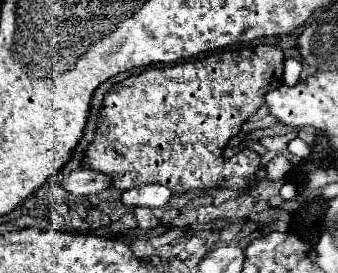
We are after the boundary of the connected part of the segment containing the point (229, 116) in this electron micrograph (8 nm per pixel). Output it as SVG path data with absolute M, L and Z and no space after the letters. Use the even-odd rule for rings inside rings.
M258 44L234 52L210 54L208 58L190 60L178 66L150 68L122 80L104 96L96 136L84 156L84 168L110 174L114 186L120 190L142 184L162 184L174 194L184 194L188 190L202 192L218 186L250 186L258 172L260 156L251 149L244 149L230 160L224 160L222 150L228 140L240 132L242 124L264 104L264 96L282 84L282 68L282 50L270 44Z

